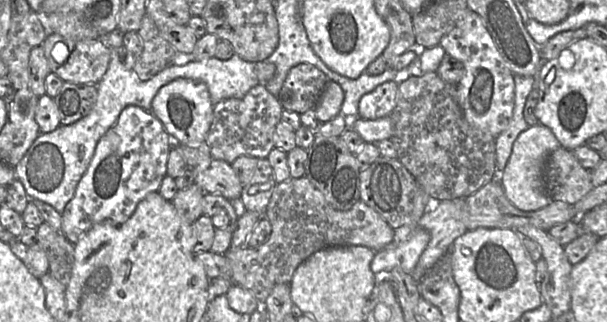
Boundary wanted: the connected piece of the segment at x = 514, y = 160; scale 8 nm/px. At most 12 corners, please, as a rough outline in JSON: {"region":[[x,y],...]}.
{"region":[[529,125],[516,138],[500,183],[518,209],[551,203],[548,156],[562,146],[552,130]]}

